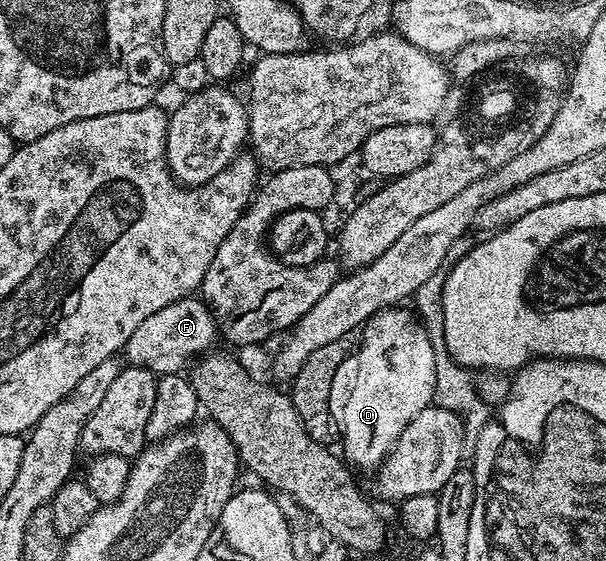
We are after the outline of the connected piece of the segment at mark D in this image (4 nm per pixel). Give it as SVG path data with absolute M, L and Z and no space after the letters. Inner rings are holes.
M391 311L371 316L361 326L363 338L355 353L355 374L351 377L351 390L343 405L339 399L331 402L331 415L343 424L343 449L348 462L376 466L390 453L405 427L434 399L433 346L423 323L414 312L400 319L399 325Z

